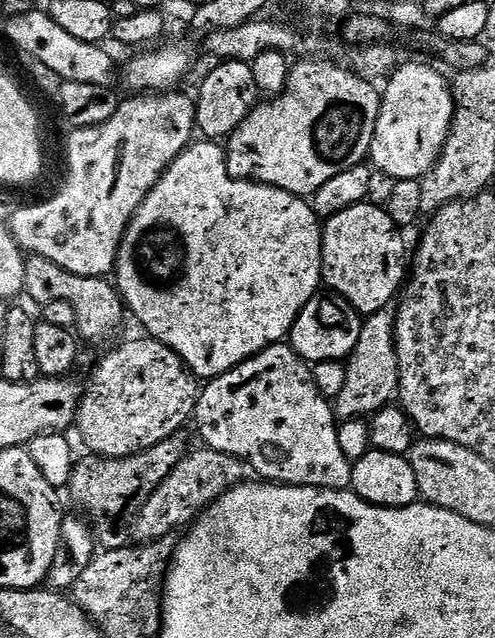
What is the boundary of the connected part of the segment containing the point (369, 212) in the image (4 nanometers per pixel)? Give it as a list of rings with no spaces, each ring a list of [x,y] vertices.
[[[368,201],[360,202],[328,219],[321,235],[321,276],[324,285],[330,286],[334,295],[344,298],[362,316],[382,313],[388,307],[385,305],[398,297],[407,278],[405,242],[401,239],[401,234],[402,231],[391,220],[388,209],[372,205]]]

